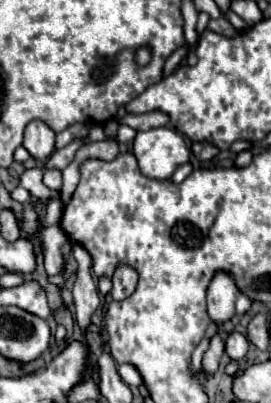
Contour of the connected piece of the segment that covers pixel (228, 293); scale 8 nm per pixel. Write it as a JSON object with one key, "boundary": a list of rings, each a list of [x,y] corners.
{"boundary":[[[218,271],[208,287],[208,315],[212,321],[222,325],[224,321],[232,319],[234,315],[234,303],[238,295],[238,287],[230,273]]]}

